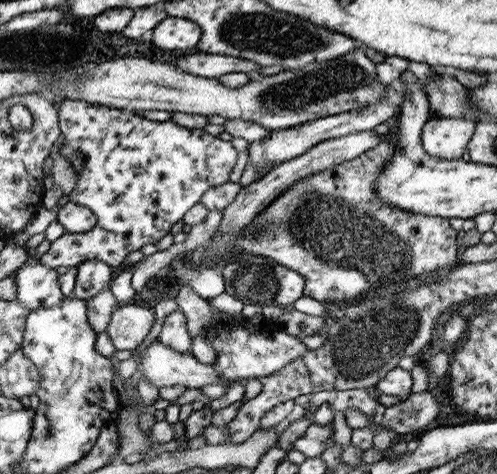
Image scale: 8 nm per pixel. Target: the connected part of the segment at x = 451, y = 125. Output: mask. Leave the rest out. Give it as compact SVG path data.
M434 118L420 131L422 149L434 158L461 159L474 132L474 122L459 118Z

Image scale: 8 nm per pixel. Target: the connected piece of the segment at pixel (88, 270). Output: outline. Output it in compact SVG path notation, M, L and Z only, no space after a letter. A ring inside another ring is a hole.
M96 258L85 259L77 265L74 287L71 295L84 301L95 296L111 283L113 270L111 266Z

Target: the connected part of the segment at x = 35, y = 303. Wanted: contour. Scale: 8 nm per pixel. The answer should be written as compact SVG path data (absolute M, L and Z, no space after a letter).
M34 250L29 252L23 265L13 274L16 284L14 299L30 312L39 307L57 306L65 297L59 291L55 269L41 265L38 256Z

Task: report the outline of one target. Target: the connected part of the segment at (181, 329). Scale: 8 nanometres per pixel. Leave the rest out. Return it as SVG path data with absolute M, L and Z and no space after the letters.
M181 309L173 310L159 323L158 327L161 330L157 334L158 342L178 353L187 353L191 338L187 334L185 321L186 318Z

